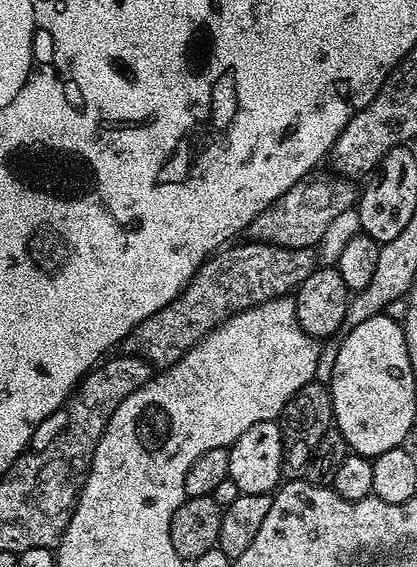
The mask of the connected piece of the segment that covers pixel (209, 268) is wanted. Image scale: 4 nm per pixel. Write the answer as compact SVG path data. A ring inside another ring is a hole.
M236 242L226 249L220 249L205 260L188 281L186 289L173 302L165 305L165 309L157 309L157 313L151 317L145 317L141 325L127 334L121 344L122 350L128 355L139 355L152 368L172 367L185 351L200 343L229 316L270 299L290 296L317 266L316 252L306 247L246 242Z

